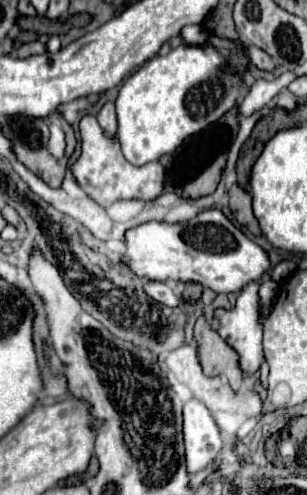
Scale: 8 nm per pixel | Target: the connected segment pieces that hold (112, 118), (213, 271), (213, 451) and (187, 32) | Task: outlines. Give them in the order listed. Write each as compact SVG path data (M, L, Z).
M114 101L104 103L104 107L98 113L98 123L102 125L102 129L108 135L114 135L116 133L116 109L114 109Z
M206 209L178 225L150 221L130 229L126 233L126 263L136 275L152 281L196 281L216 293L242 291L250 281L260 281L270 269L268 253L236 229L218 209Z
M204 403L184 405L184 449L188 475L208 469L222 449L220 431L210 431L208 409Z
M188 25L180 31L180 39L186 45L204 45L208 41L208 35L202 31L200 25Z

